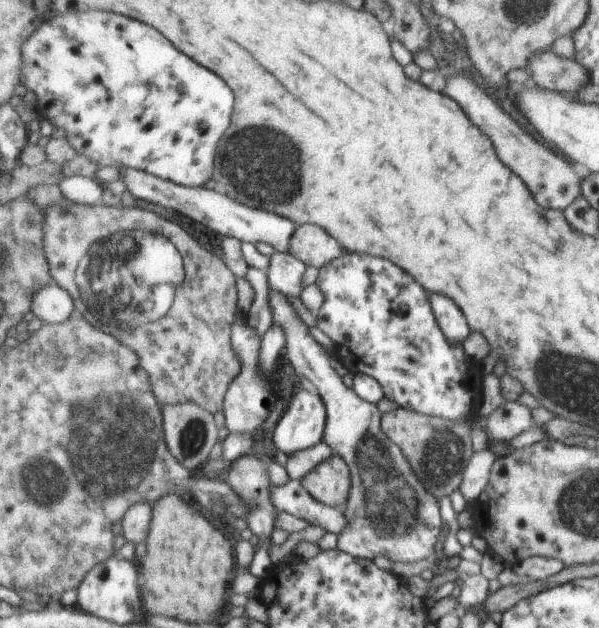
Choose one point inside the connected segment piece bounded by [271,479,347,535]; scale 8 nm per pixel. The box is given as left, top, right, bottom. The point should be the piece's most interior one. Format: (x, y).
(293, 498)

